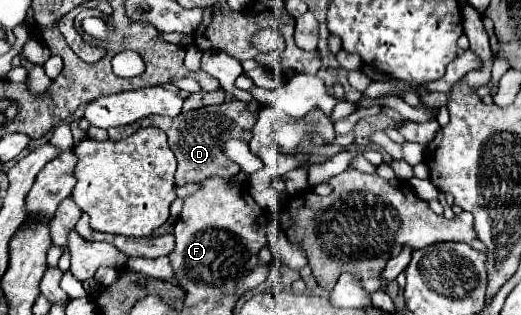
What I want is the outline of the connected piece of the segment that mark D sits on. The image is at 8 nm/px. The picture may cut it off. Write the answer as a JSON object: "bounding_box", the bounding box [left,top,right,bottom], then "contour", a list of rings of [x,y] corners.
{"bounding_box":[108,100,258,184],"contour":[[[228,100],[220,106],[208,106],[200,110],[190,110],[186,114],[178,114],[174,118],[168,116],[146,116],[134,124],[120,126],[120,128],[110,128],[108,138],[110,140],[122,140],[126,138],[126,130],[138,130],[140,126],[156,126],[166,132],[168,144],[174,150],[178,158],[178,168],[176,168],[176,184],[188,184],[188,182],[202,182],[210,176],[236,176],[240,172],[238,164],[230,162],[222,154],[222,146],[226,140],[240,138],[240,140],[250,140],[252,138],[252,126],[258,116],[258,104],[256,102],[240,102],[240,100]]]}

